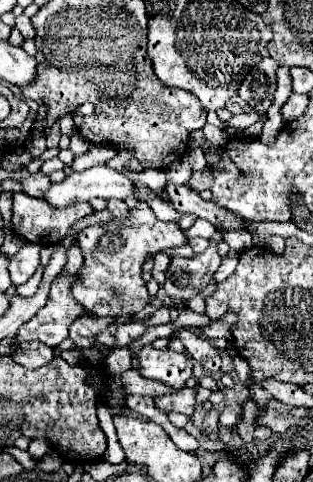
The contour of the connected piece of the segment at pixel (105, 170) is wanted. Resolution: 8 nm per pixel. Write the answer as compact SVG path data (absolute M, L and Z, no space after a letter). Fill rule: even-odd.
M94 165L82 173L64 177L60 183L52 183L44 201L56 209L64 209L70 203L88 201L92 197L126 199L130 195L134 197L134 189L126 175L110 169L108 165Z

